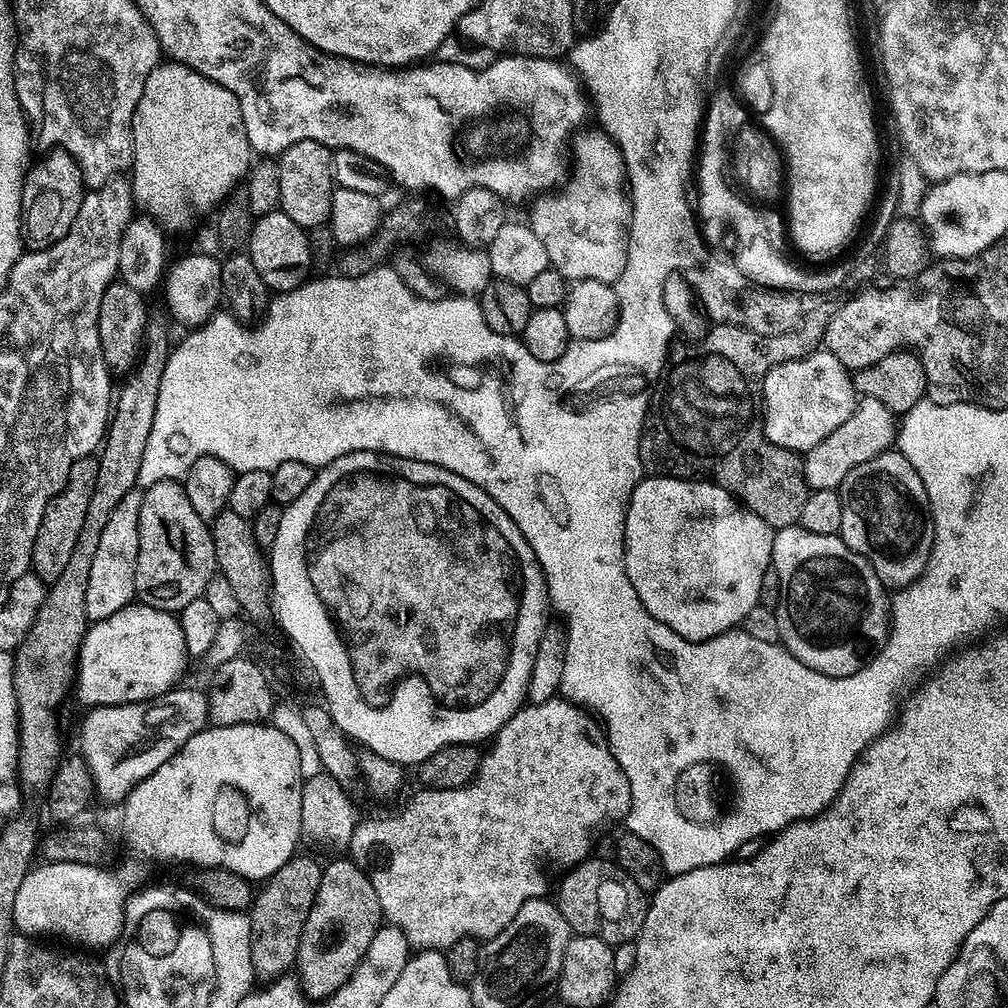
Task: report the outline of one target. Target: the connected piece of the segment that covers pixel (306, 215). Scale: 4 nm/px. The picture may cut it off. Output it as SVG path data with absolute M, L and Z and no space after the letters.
M303 140L294 142L294 146L287 148L278 157L282 182L279 211L294 218L294 222L298 222L298 226L305 230L325 227L332 215L333 155L333 149L327 148L322 142Z

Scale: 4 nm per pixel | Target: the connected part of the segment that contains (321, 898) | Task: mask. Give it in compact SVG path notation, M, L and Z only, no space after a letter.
M334 860L323 867L318 892L299 939L295 969L301 992L313 1002L328 999L352 976L382 926L383 912L373 883L354 860Z

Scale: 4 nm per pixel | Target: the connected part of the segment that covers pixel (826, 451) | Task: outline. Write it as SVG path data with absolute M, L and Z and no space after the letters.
M865 396L857 403L854 414L834 430L834 434L826 434L818 446L814 446L804 457L804 477L811 490L839 489L840 484L850 474L852 468L862 466L862 462L870 462L870 458L878 458L884 452L889 451L898 440L898 420L891 410L882 404L877 398Z

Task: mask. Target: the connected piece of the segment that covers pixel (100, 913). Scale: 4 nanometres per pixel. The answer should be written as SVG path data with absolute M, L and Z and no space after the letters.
M130 858L120 866L47 862L41 865L33 867L18 888L14 898L15 929L33 938L56 936L88 948L115 945L128 920L125 906L132 893L141 887L140 882L146 874L141 862Z

